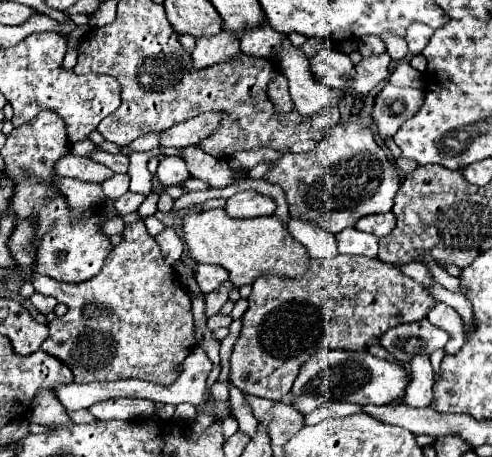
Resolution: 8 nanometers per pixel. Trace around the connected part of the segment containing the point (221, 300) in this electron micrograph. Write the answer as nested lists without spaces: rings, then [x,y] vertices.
[[[226,281],[226,283],[222,283],[222,287],[218,287],[216,291],[206,295],[206,317],[212,317],[220,311],[220,307],[228,301],[228,295],[232,289],[234,289],[234,283]]]

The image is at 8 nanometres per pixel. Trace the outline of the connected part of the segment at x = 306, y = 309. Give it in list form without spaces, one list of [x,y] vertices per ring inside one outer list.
[[[336,255],[332,259],[312,259],[310,271],[302,279],[262,275],[252,283],[248,309],[242,323],[244,327],[230,357],[230,381],[242,393],[280,401],[288,395],[302,363],[306,363],[314,353],[322,349],[364,353],[368,351],[370,339],[380,341],[388,329],[400,323],[424,319],[434,305],[436,299],[428,293],[426,287],[404,275],[396,265],[384,263],[376,257],[370,259],[362,255]]]

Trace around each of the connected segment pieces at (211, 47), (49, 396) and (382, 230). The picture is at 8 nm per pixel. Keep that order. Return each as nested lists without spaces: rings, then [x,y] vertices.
[[[220,31],[216,37],[202,37],[196,39],[196,47],[192,51],[192,61],[196,69],[206,69],[218,63],[234,61],[242,55],[240,43],[234,39],[234,35]]]
[[[40,391],[36,395],[36,399],[32,401],[32,411],[28,417],[32,423],[40,423],[40,425],[70,425],[70,417],[66,413],[66,409],[60,405],[60,401],[54,397],[54,393],[50,391]]]
[[[392,213],[386,215],[366,215],[366,219],[358,219],[356,229],[362,229],[366,233],[374,233],[376,237],[388,235],[396,227],[396,217]]]

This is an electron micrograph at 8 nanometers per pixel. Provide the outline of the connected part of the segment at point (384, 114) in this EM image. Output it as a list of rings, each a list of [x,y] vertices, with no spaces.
[[[384,83],[384,89],[378,93],[372,105],[372,121],[378,129],[380,139],[386,143],[386,139],[392,139],[400,125],[408,121],[418,109],[422,107],[424,91],[422,89],[400,89],[392,83]]]

